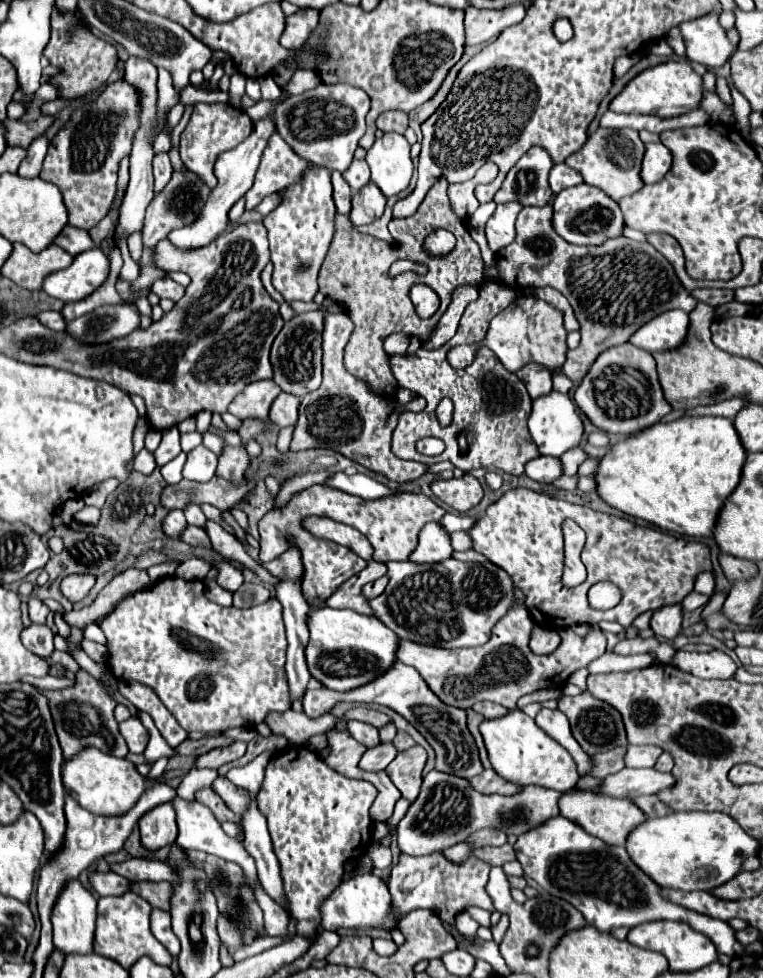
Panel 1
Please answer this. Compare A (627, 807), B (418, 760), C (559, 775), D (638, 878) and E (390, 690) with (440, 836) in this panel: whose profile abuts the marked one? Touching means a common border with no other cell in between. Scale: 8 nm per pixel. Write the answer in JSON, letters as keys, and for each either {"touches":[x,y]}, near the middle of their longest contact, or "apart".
{"A":{"touches":[558,804]},"B":{"touches":[419,790]},"C":{"touches":[543,787]},"D":{"touches":[538,825]},"E":{"touches":[451,773]}}

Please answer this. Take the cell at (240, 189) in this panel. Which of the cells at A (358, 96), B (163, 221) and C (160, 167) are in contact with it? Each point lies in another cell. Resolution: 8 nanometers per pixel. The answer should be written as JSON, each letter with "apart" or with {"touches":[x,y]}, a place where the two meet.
{"A":{"touches":[273,119]},"B":{"touches":[194,221]},"C":"apart"}

